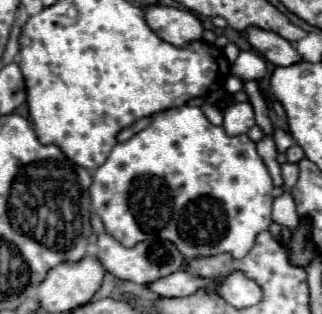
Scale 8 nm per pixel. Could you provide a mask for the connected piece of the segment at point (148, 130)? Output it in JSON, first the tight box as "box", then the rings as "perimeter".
{"box":[89,105,273,259],"perimeter":[[[183,105],[183,107],[171,107],[159,115],[155,115],[151,119],[151,123],[135,133],[131,139],[117,143],[113,147],[113,151],[109,153],[107,161],[93,173],[93,185],[89,189],[91,193],[91,201],[93,201],[93,211],[101,217],[105,231],[115,237],[121,245],[125,247],[133,247],[139,241],[151,239],[151,237],[161,237],[161,239],[169,239],[177,245],[177,249],[183,253],[185,259],[193,259],[193,257],[209,257],[209,255],[217,255],[217,253],[231,253],[235,259],[241,259],[249,253],[249,249],[255,243],[255,237],[269,229],[271,225],[271,207],[273,207],[273,181],[271,175],[263,163],[263,159],[257,153],[255,143],[247,137],[247,135],[237,135],[237,137],[229,137],[225,133],[223,127],[215,127],[213,123],[209,123],[209,119],[205,117],[205,113],[199,107],[191,107],[191,105]]]}

